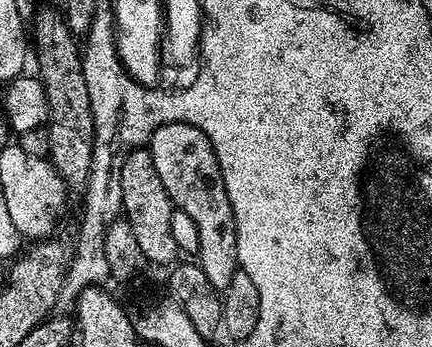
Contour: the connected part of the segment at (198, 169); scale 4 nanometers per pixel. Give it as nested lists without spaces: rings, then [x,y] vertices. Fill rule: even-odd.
[[[175,122],[159,126],[152,133],[150,149],[154,156],[154,168],[158,168],[158,177],[173,207],[186,212],[186,216],[194,220],[194,228],[198,228],[198,252],[195,257],[206,274],[206,280],[217,292],[227,290],[232,277],[238,272],[236,225],[210,140],[198,128],[185,122]]]

